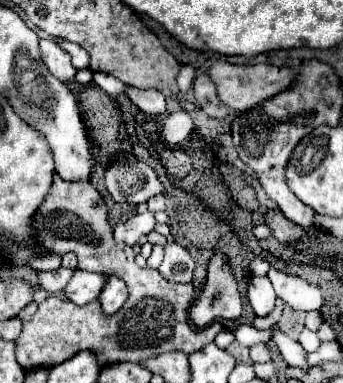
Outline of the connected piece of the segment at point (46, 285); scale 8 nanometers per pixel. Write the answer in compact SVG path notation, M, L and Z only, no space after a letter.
M60 267L56 271L44 271L44 273L40 273L40 285L42 285L42 289L46 289L50 293L58 293L68 285L74 271L76 269L66 269L66 267Z

